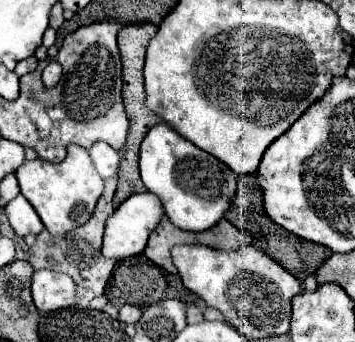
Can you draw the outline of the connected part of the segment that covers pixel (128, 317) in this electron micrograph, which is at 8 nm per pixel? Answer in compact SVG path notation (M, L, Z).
M125 304L123 308L121 308L121 312L119 312L119 320L121 322L125 322L125 324L135 324L137 320L139 320L139 316L141 316L143 312L141 312L141 308L139 306L131 306L131 304Z

